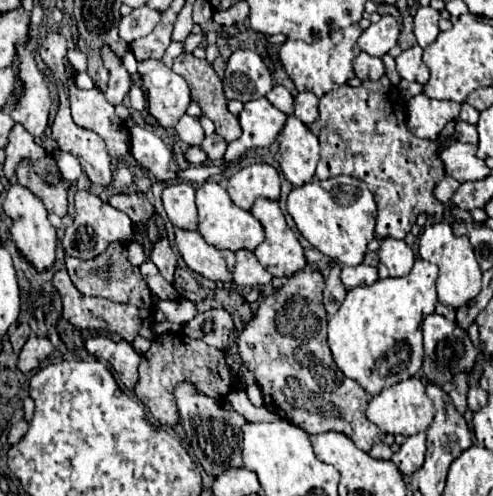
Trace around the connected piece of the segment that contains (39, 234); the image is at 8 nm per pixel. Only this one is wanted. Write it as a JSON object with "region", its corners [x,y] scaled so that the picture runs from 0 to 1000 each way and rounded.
{"region":[[[26,369],[22,381],[10,393],[6,405],[6,425],[22,438],[26,454],[22,454],[22,478],[26,490],[34,494],[34,502],[47,510],[47,518],[83,550],[108,538],[112,530],[112,498],[116,498],[116,474],[112,474],[112,458],[99,450],[95,442],[95,425],[83,409],[79,397],[71,397],[55,377]]]}

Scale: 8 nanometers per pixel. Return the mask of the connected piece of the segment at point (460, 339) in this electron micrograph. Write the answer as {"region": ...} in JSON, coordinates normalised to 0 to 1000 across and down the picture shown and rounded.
{"region":[[[874,631],[854,651],[858,683],[862,683],[862,724],[858,724],[858,764],[874,768],[882,776],[903,776],[923,752],[955,748],[963,736],[963,704],[943,663],[935,663],[927,651]]]}

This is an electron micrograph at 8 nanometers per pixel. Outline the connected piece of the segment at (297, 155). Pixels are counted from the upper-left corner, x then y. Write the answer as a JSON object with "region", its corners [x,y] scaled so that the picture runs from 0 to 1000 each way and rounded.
{"region":[[[586,236],[566,272],[566,333],[578,361],[594,373],[619,373],[635,361],[647,325],[647,284],[602,236]]]}

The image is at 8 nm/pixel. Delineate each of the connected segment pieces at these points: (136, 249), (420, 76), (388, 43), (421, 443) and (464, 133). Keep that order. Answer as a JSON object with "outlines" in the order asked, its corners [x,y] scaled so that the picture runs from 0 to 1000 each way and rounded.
{"outlines":[[[[266,490],[266,494],[262,494],[262,528],[270,530],[274,538],[282,538],[294,522],[298,522],[298,518],[294,518],[290,498],[286,498],[282,490]]],[[[842,91],[838,99],[822,99],[801,123],[805,123],[805,143],[817,159],[826,163],[850,163],[862,167],[870,159],[870,139],[854,119],[858,99]]],[[[777,30],[769,46],[761,50],[748,50],[732,75],[724,79],[724,91],[732,103],[757,111],[757,115],[773,115],[781,111],[793,95],[805,91],[805,79],[809,79],[809,63],[813,63],[813,50],[805,46],[801,34],[793,30]]],[[[846,873],[813,897],[813,905],[797,917],[793,929],[805,938],[813,958],[834,962],[842,950],[854,946],[858,921],[862,921],[862,873]]],[[[927,244],[923,276],[927,276],[935,288],[968,288],[968,260],[963,260],[963,252],[951,252],[951,248],[943,248],[943,244]]]]}

